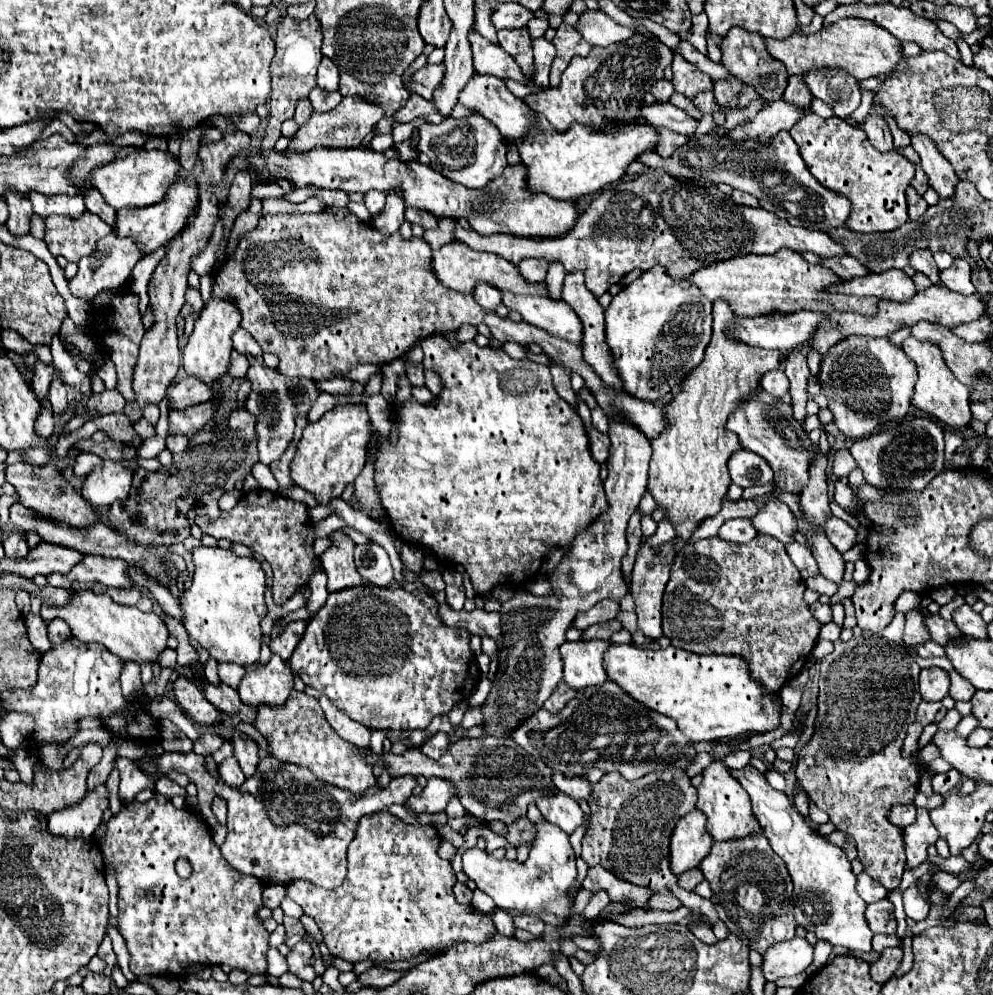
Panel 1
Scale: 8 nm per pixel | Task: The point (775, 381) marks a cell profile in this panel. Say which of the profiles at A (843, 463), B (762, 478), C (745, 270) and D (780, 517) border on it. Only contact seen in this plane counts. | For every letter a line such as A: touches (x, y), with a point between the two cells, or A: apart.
A: apart
B: apart
C: apart
D: apart

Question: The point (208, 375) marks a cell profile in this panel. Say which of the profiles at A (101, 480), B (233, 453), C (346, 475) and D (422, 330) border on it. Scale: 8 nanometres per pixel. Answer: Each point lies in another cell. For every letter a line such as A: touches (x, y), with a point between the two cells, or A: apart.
A: apart
B: apart
C: apart
D: touches (233, 304)

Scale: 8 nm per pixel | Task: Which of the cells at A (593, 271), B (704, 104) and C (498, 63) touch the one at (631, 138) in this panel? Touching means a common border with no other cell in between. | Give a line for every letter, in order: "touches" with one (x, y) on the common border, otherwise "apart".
A: touches (611, 183)
B: apart
C: apart

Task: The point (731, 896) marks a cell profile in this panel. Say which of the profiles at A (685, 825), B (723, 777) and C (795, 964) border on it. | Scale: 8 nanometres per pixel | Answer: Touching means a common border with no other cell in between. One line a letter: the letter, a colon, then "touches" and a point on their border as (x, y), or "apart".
A: touches (707, 855)
B: touches (737, 839)
C: touches (776, 941)

